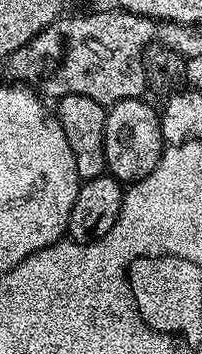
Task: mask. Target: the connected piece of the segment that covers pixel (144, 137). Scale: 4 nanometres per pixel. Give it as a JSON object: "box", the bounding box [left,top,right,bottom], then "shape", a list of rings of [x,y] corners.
{"box":[103,97,166,184],"shape":[[[144,97],[131,100],[119,100],[105,112],[105,131],[103,132],[103,152],[107,156],[106,171],[122,184],[138,182],[143,176],[147,176],[155,169],[161,159],[161,153],[165,151],[166,142],[161,131],[161,116],[158,107],[145,102]]]}

